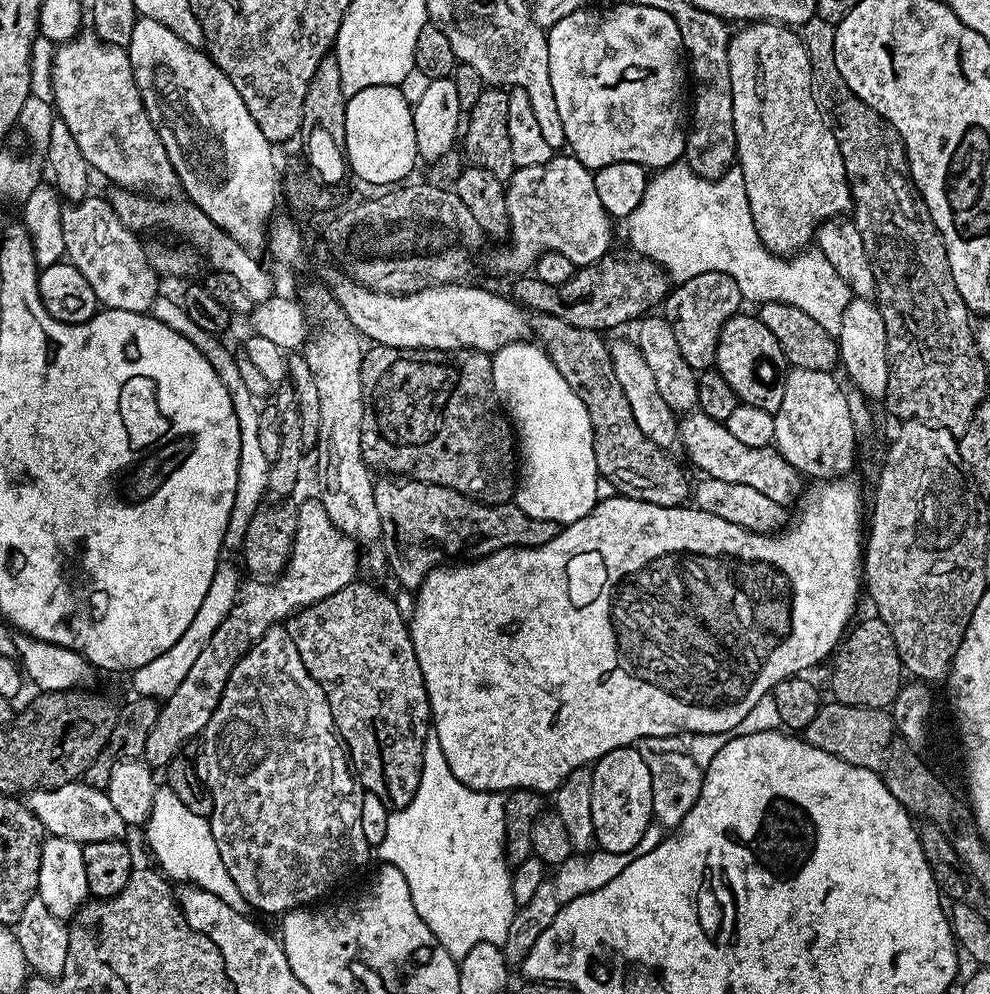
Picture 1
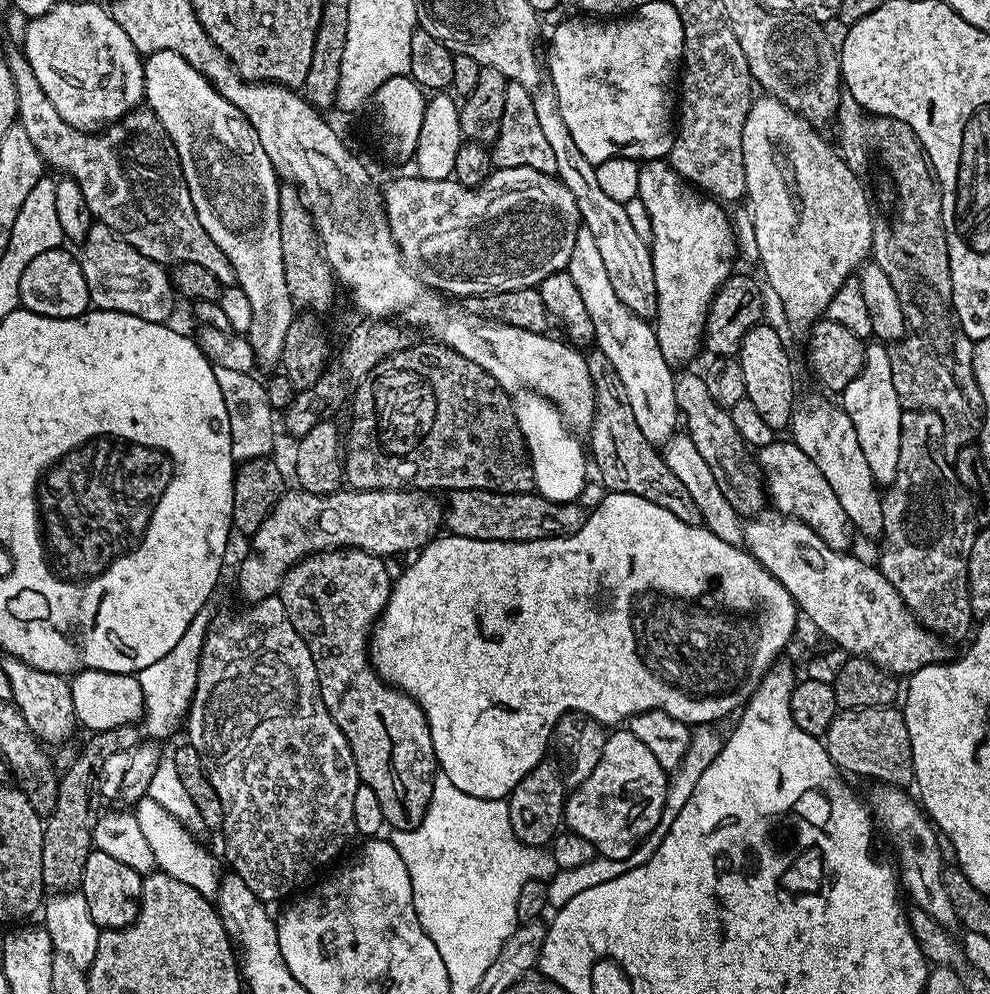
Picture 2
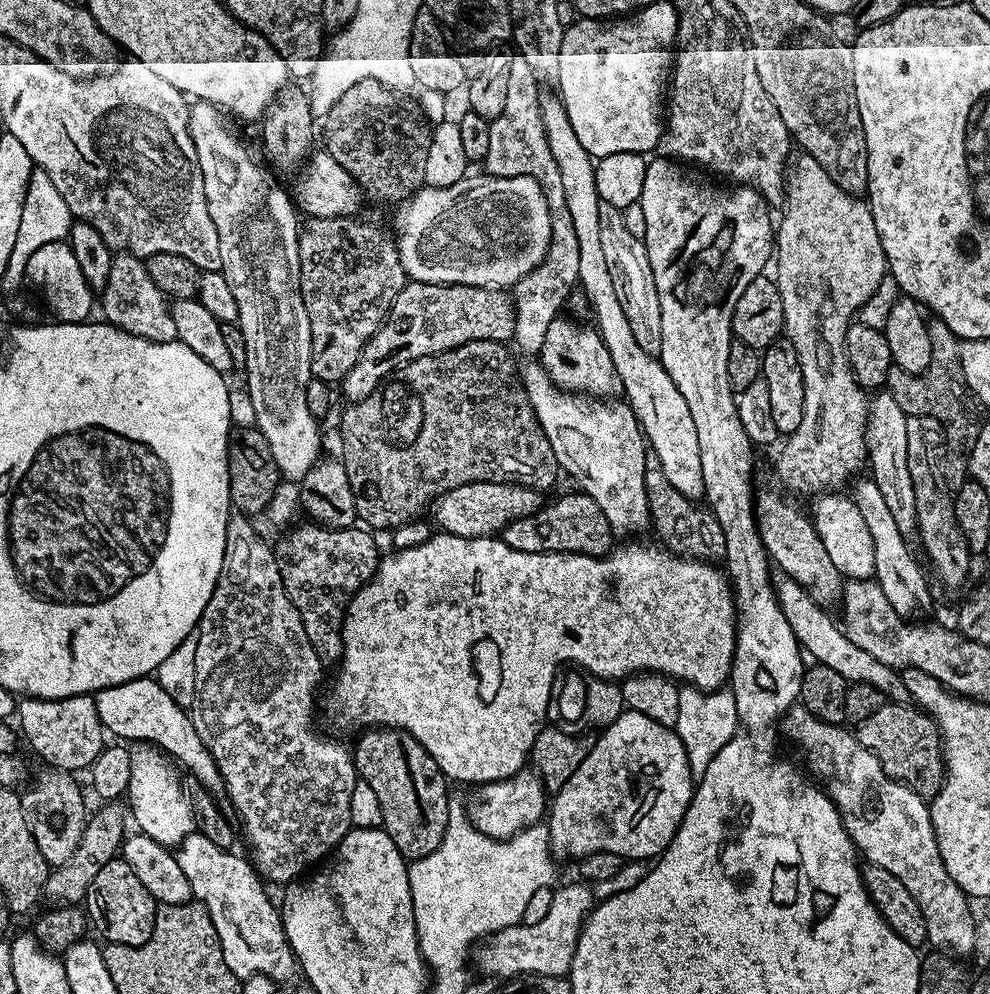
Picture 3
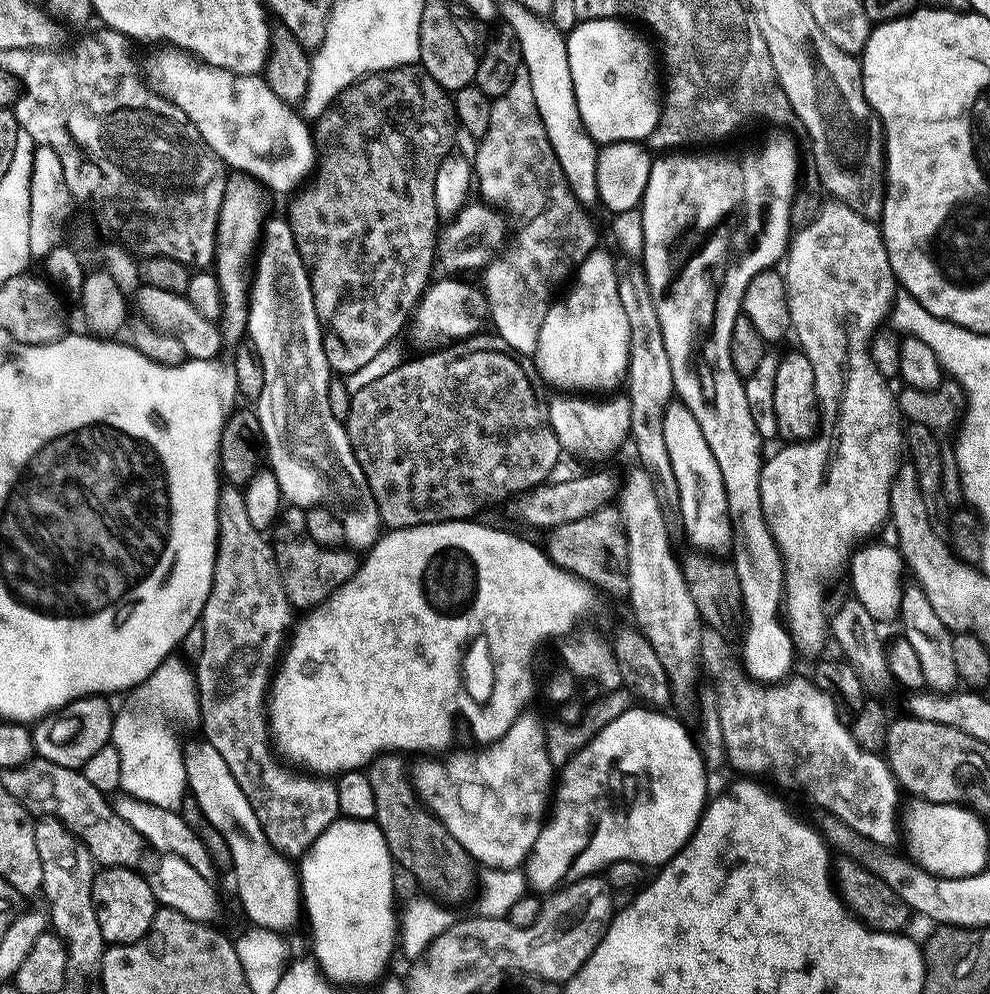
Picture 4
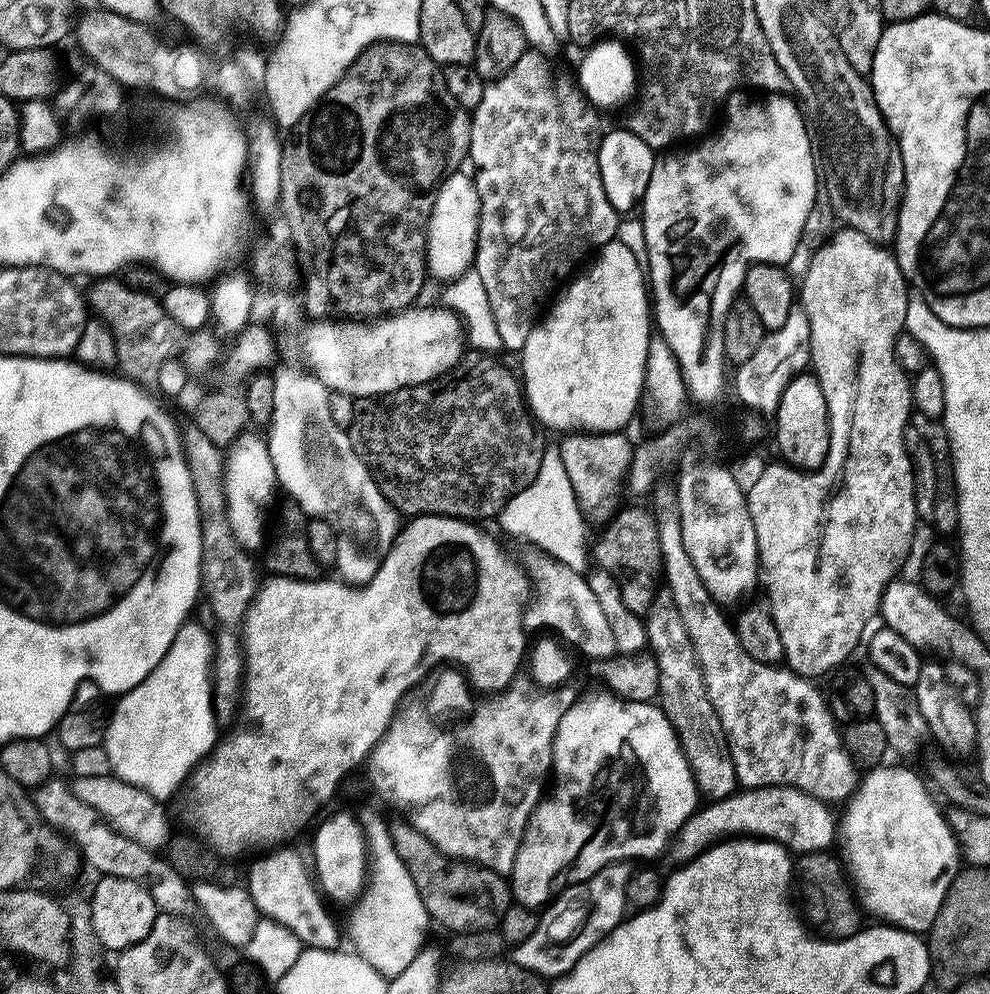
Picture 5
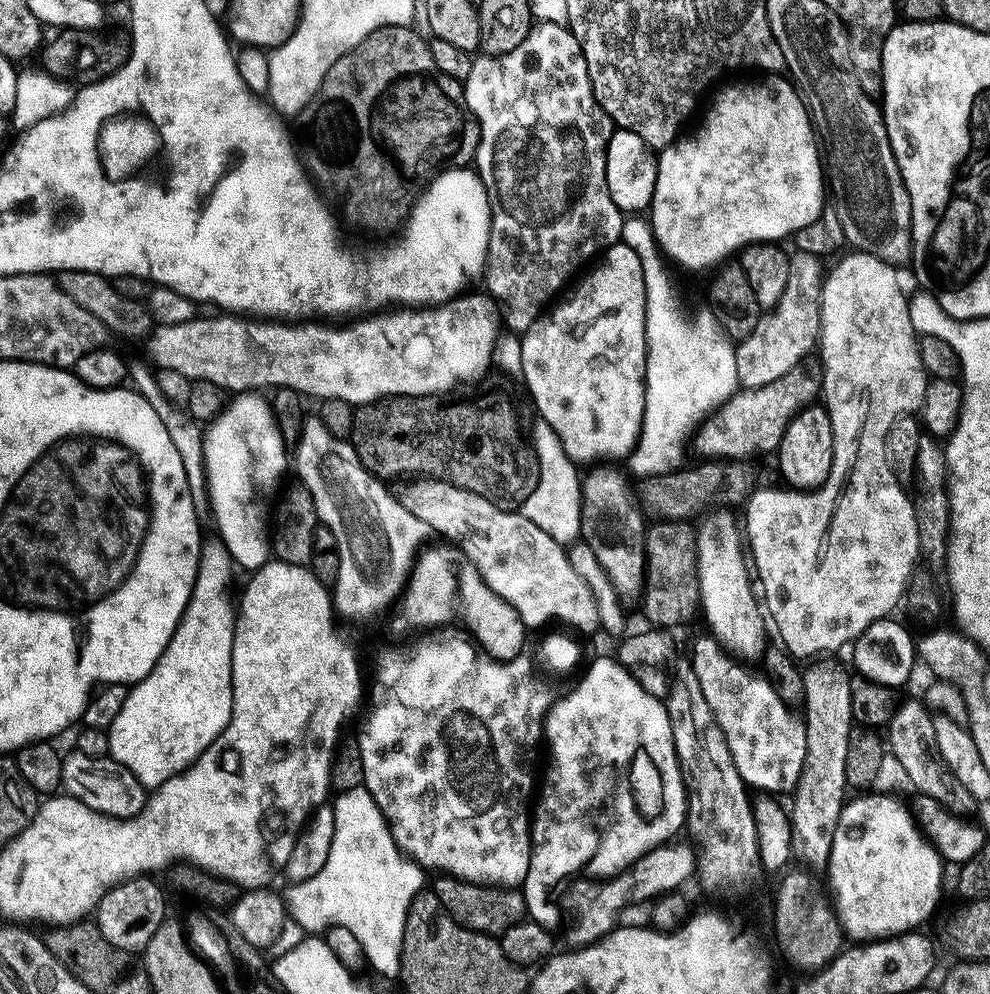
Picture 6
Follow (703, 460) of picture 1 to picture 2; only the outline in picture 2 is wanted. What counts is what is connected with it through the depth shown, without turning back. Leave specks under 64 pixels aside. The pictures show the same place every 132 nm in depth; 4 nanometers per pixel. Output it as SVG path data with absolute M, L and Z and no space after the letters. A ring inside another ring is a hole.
M773 439L772 443L759 449L758 463L764 478L767 495L774 503L775 511L783 512L800 520L826 546L830 546L835 552L848 552L851 549L852 539L857 539L858 533L853 528L846 510L842 510L842 502L834 495L834 490L830 490L830 482L822 478L822 470L809 458L800 447L791 439Z

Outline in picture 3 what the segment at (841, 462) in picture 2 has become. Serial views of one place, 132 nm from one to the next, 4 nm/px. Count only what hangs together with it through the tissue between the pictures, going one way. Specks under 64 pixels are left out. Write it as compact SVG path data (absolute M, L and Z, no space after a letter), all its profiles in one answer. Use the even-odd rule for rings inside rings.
M864 478L856 484L854 499L861 512L866 527L870 529L870 538L874 542L874 579L882 586L882 594L886 594L886 602L894 606L901 616L911 617L911 612L924 612L932 604L932 594L928 590L928 582L920 570L920 564L912 557L908 549L909 541L898 530L890 509L886 507L886 498L882 498L882 490L870 478Z

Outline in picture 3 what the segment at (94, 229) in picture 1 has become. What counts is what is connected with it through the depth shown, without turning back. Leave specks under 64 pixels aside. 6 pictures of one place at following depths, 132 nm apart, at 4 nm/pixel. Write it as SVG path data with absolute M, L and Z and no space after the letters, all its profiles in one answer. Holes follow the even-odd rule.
M113 255L106 286L98 296L98 308L99 311L100 308L104 311L103 319L107 323L138 338L153 340L155 344L176 339L176 327L170 301L162 294L162 290L158 290L158 286L154 286L150 274L146 274L143 259L139 256Z

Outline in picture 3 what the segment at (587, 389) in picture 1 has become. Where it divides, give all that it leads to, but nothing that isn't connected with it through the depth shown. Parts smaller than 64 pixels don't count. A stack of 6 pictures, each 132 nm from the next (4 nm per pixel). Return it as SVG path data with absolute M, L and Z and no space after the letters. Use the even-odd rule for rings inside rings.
M649 466L646 470L646 498L651 527L656 527L657 534L661 536L659 539L668 551L705 562L720 562L725 559L726 534L716 515L711 508L701 506L676 490L659 466Z

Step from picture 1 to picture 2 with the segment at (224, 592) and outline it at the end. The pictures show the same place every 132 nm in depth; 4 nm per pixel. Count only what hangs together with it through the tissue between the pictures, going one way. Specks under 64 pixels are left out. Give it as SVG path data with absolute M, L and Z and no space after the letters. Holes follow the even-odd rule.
M211 607L198 610L194 622L186 626L186 634L178 638L178 646L166 654L166 658L158 658L158 662L146 666L146 670L135 673L136 681L142 686L142 698L144 699L144 714L142 717L142 728L148 732L153 741L161 742L176 727L181 727L182 721L187 715L188 708L192 704L192 695L198 682L198 666L204 639L208 637L208 629L213 627Z

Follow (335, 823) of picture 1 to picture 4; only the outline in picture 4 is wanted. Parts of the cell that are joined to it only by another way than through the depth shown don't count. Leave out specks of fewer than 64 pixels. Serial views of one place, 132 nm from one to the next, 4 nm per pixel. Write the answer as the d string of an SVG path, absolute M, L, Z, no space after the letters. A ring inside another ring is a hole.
M278 566L272 568L272 572L217 572L217 570L214 570L210 594L204 604L204 615L202 617L202 628L204 624L204 645L200 648L200 662L198 666L196 665L199 706L198 718L204 722L204 732L208 735L205 736L207 743L212 744L214 750L218 750L218 754L222 754L222 758L226 762L226 766L230 766L230 770L234 774L238 786L242 786L246 798L251 802L252 809L256 812L258 822L264 828L266 838L273 842L281 842L280 840L306 840L306 842L313 842L340 816L338 790L331 779L309 778L304 774L296 774L300 776L294 776L290 772L284 772L280 765L275 764L275 762L272 761L273 753L270 751L270 730L266 725L266 695L270 690L270 675L274 668L274 660L272 664L272 658L275 654L277 657L278 649L281 647L280 631L283 630L284 623L288 620L288 611L290 611L290 605L288 603L288 596L285 594L284 587L280 581Z

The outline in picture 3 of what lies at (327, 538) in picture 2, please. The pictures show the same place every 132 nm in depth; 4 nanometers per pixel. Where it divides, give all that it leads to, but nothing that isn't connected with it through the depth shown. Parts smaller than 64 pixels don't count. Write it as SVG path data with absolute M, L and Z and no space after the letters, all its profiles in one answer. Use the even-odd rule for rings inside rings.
M497 480L470 482L449 492L443 492L434 501L436 524L440 532L449 532L462 538L495 537L510 522L534 514L542 507L541 493L520 484L499 484Z

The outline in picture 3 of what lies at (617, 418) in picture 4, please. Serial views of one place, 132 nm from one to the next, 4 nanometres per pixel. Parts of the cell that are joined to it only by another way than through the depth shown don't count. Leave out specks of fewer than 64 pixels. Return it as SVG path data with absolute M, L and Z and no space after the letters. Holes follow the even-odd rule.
M561 314L554 322L550 322L550 330L546 330L546 342L542 342L538 353L538 363L548 372L556 387L569 394L587 394L592 398L616 398L623 393L622 378L618 378L618 366L610 358L610 350L606 350L606 342L600 337L595 327L587 328L576 320L567 320Z

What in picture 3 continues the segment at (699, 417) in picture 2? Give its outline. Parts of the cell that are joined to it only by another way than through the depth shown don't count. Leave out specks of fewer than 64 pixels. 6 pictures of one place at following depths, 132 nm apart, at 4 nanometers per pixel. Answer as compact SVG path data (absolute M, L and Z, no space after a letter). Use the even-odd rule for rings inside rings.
M757 491L754 496L756 525L769 561L775 567L777 564L783 575L806 589L816 604L829 606L835 600L837 603L842 596L840 571L834 566L834 562L830 562L830 554L826 554L826 546L822 546L822 538L818 538L816 525L787 500L789 497L783 491L780 492Z

